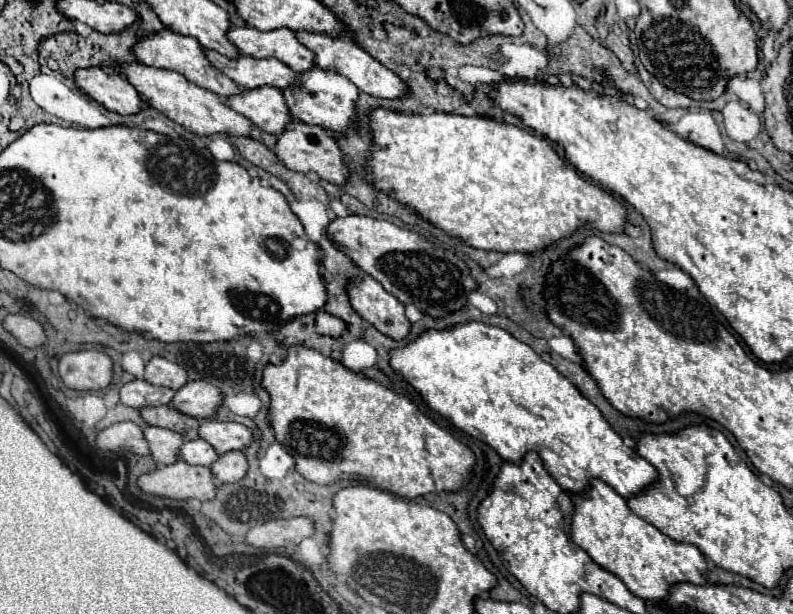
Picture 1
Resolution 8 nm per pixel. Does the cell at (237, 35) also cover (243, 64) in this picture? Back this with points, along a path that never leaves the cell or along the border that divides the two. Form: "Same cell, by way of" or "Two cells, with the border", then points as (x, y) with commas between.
Two cells, with the border (239, 53), (256, 57), (256, 59), (274, 57), (274, 59), (282, 61), (282, 63), (285, 63), (290, 69), (298, 73)

